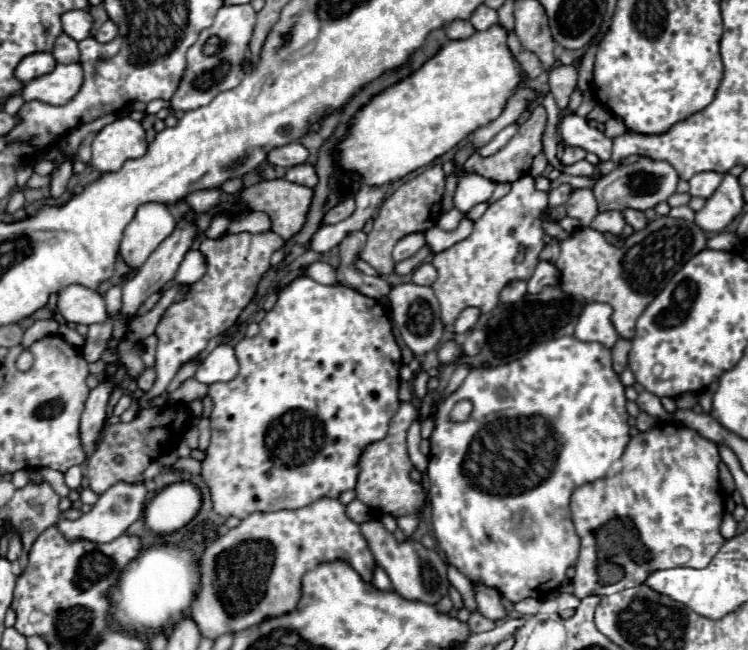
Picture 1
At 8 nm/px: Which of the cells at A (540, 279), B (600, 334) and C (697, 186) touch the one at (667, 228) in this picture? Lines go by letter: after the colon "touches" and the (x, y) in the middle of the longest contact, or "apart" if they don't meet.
A: touches (558, 271)
B: touches (611, 314)
C: apart

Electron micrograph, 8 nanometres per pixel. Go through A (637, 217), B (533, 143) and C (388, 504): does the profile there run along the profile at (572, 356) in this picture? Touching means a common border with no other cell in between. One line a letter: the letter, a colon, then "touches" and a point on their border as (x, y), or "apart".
A: apart
B: apart
C: touches (426, 494)

